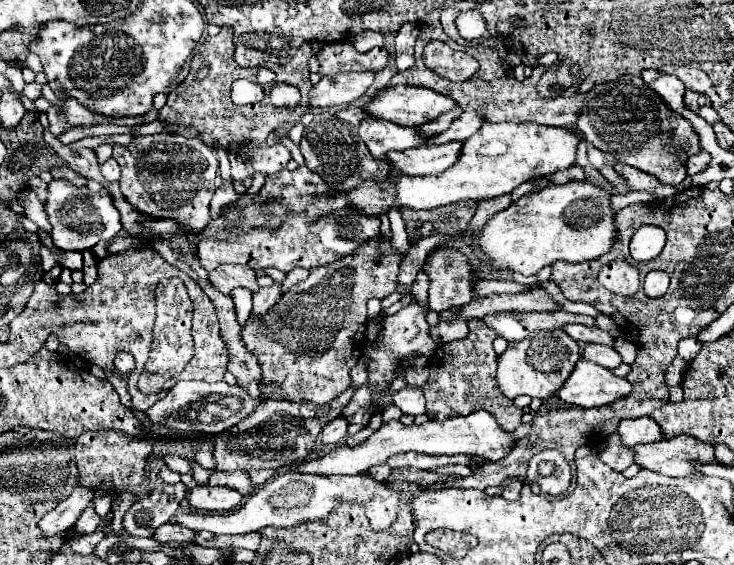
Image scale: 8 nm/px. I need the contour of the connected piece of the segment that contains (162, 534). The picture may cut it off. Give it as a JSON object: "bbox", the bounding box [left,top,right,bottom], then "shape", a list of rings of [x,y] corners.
{"bbox":[153,523,195,543],"shape":[[[167,523],[167,525],[159,527],[153,537],[155,539],[177,539],[177,541],[187,541],[189,543],[195,537],[195,531],[179,527],[177,523]]]}

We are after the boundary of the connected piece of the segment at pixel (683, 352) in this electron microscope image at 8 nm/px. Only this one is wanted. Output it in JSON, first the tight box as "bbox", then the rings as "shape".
{"bbox":[679,337,701,361],"shape":[[[687,337],[679,343],[679,357],[683,357],[683,361],[691,361],[695,359],[695,355],[701,351],[701,343],[693,337]]]}

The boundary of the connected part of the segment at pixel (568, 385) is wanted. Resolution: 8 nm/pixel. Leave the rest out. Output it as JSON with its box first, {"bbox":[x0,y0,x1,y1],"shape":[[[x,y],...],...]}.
{"bbox":[557,359,631,407],"shape":[[[579,359],[571,377],[557,391],[557,397],[577,407],[603,407],[623,395],[629,395],[629,391],[631,383],[627,383],[627,379],[613,375],[597,363]]]}

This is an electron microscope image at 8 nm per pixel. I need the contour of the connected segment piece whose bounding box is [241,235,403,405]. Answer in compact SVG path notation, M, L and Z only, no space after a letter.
M377 235L363 243L363 247L357 247L353 255L347 255L345 259L339 259L337 263L331 263L327 267L311 269L309 277L283 293L285 297L281 297L265 317L259 319L251 315L241 329L241 339L243 345L257 357L263 369L261 383L279 387L281 395L287 401L311 401L315 405L325 405L347 391L347 385L351 383L349 371L363 355L367 301L371 297L387 297L397 289L401 259L403 255L395 247L391 247L391 241L383 235Z

